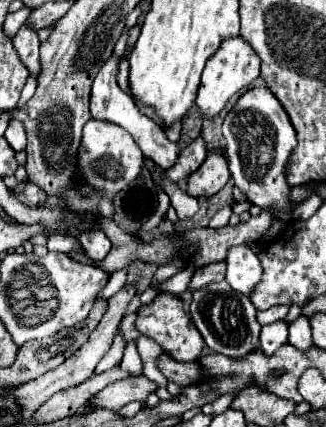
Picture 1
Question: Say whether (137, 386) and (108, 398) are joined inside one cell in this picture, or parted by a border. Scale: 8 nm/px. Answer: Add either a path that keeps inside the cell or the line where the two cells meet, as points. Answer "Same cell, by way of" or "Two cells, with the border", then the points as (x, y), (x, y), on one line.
Same cell, by way of (122, 390)

